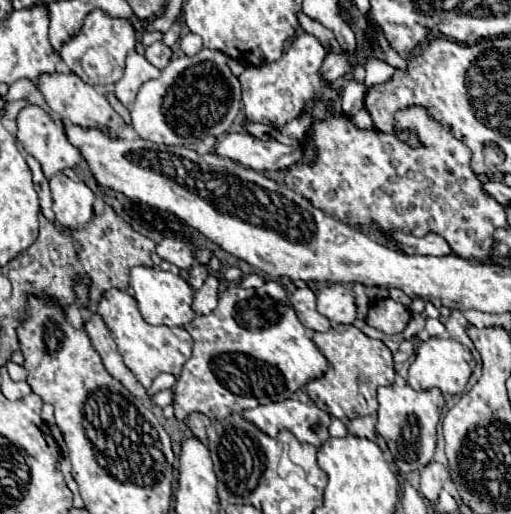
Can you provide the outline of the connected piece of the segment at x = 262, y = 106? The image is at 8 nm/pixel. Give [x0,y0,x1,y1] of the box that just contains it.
[238,33,338,127]

